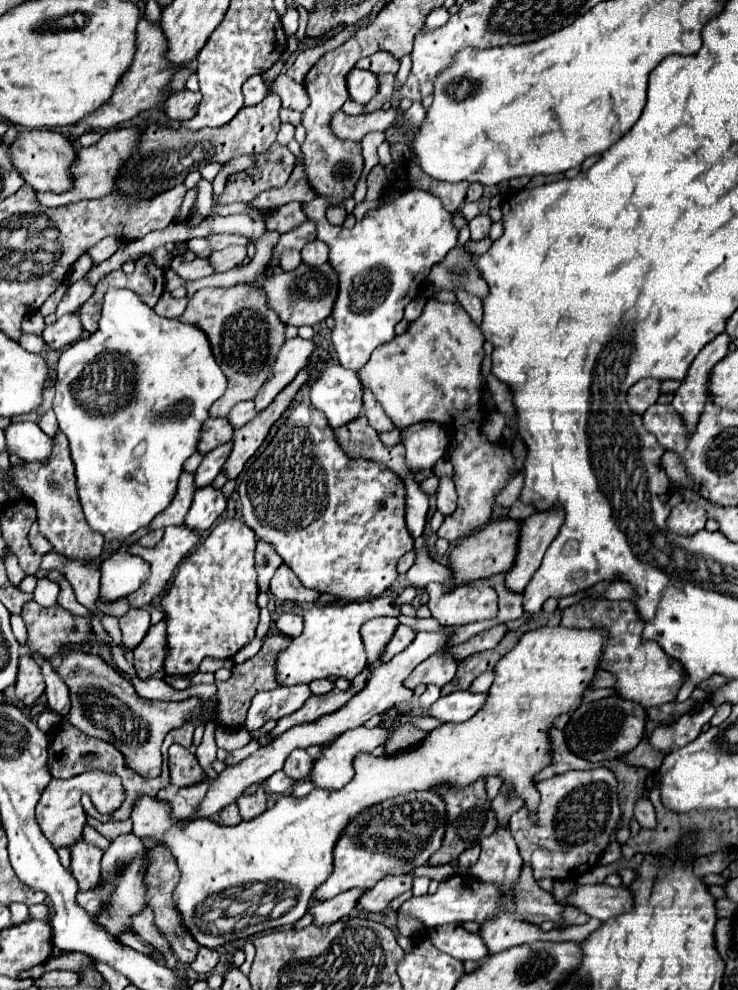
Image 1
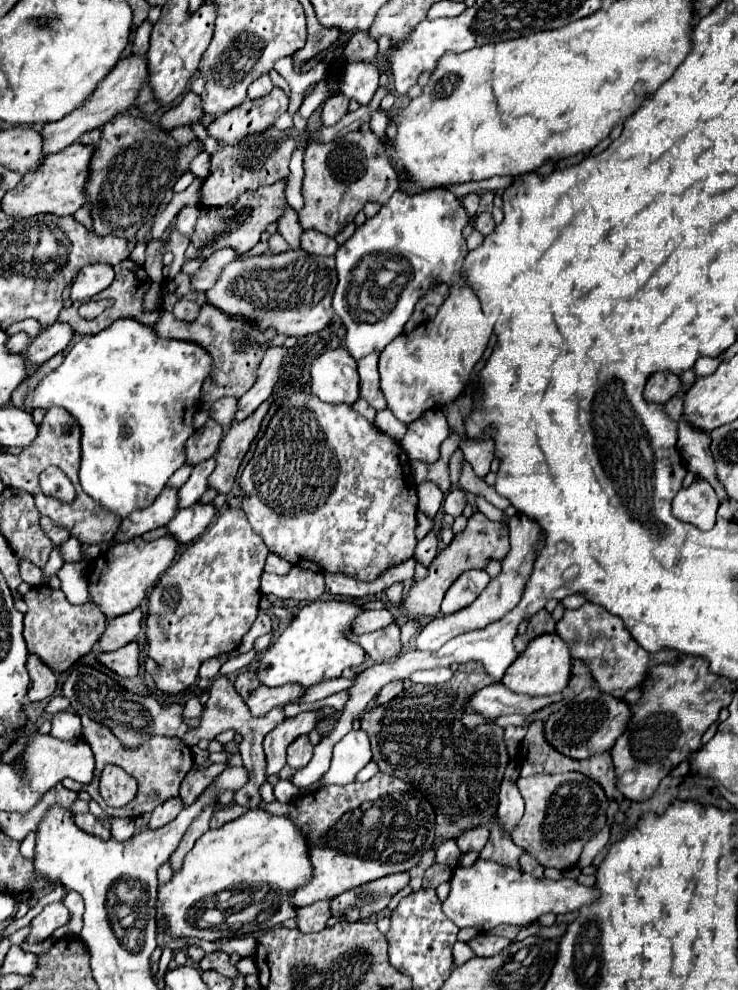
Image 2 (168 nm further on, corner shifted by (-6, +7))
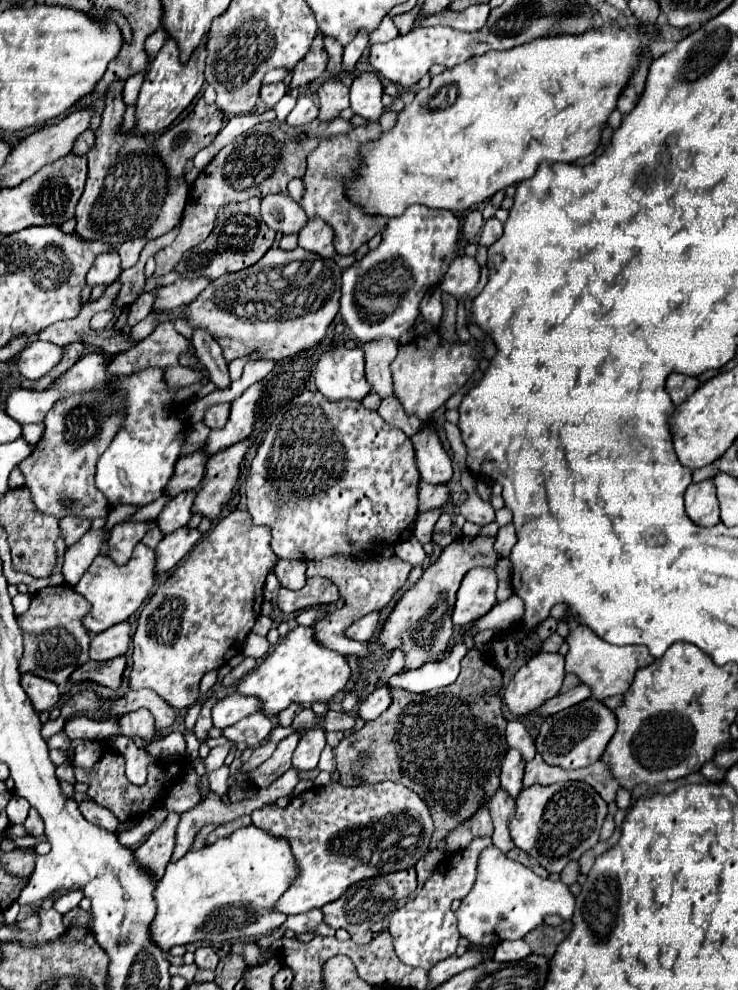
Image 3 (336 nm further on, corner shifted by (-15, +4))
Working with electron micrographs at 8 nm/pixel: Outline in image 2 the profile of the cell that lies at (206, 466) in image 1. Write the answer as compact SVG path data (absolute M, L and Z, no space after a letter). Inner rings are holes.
M213 458L193 468L189 480L179 488L179 508L189 508L201 498L201 494L207 490L207 478L213 472L213 468L215 468Z

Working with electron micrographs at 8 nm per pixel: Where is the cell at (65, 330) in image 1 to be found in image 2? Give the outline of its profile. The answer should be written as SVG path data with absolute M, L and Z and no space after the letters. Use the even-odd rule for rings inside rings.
M53 324L49 328L45 328L39 336L35 336L27 348L25 358L39 366L43 362L47 362L49 358L53 358L57 352L63 352L67 348L67 344L73 338L73 330L69 328L69 324Z

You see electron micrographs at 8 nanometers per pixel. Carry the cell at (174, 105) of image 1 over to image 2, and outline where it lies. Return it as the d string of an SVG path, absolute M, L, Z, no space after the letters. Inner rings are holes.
M187 92L177 106L173 106L169 112L165 112L161 116L159 128L163 128L165 132L171 132L177 126L191 126L191 124L199 122L201 118L203 118L201 98L193 92Z

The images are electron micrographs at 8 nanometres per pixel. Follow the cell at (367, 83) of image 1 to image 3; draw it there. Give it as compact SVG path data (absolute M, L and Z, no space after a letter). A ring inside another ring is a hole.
M366 71L366 73L358 75L350 85L352 111L368 121L378 121L380 115L384 113L384 105L380 101L382 91L384 91L382 81L376 73Z

